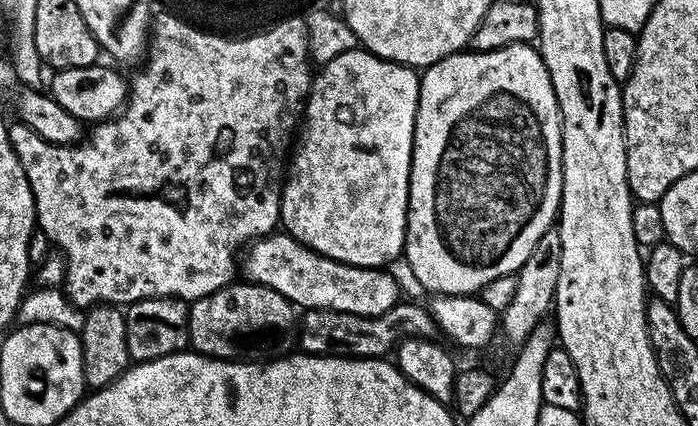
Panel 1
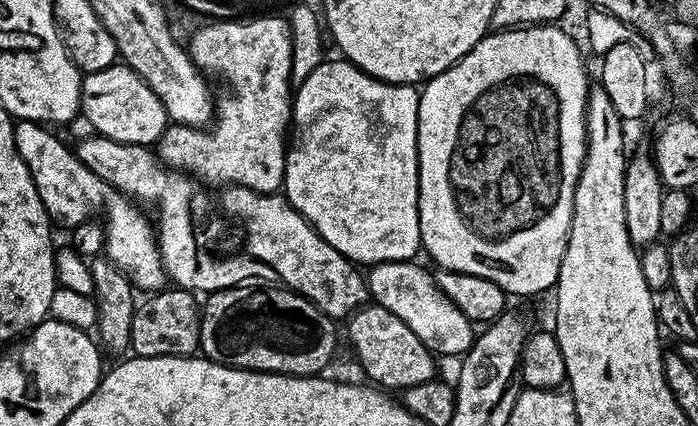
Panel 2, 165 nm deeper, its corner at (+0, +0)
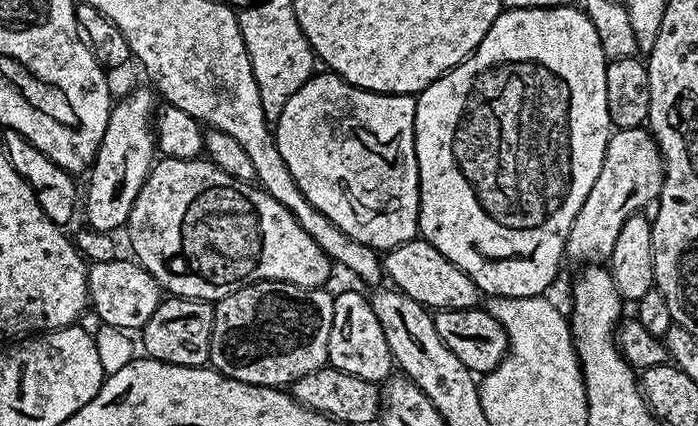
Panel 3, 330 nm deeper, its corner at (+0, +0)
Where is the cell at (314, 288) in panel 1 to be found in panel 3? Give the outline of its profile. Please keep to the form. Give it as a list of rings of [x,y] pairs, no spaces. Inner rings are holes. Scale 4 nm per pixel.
[[[173,156],[153,163],[150,174],[134,198],[126,233],[132,243],[131,255],[151,274],[165,293],[191,300],[215,302],[234,290],[259,280],[281,280],[303,288],[324,288],[334,265],[322,246],[298,226],[294,214],[263,188],[226,174],[207,158],[179,160]]]

